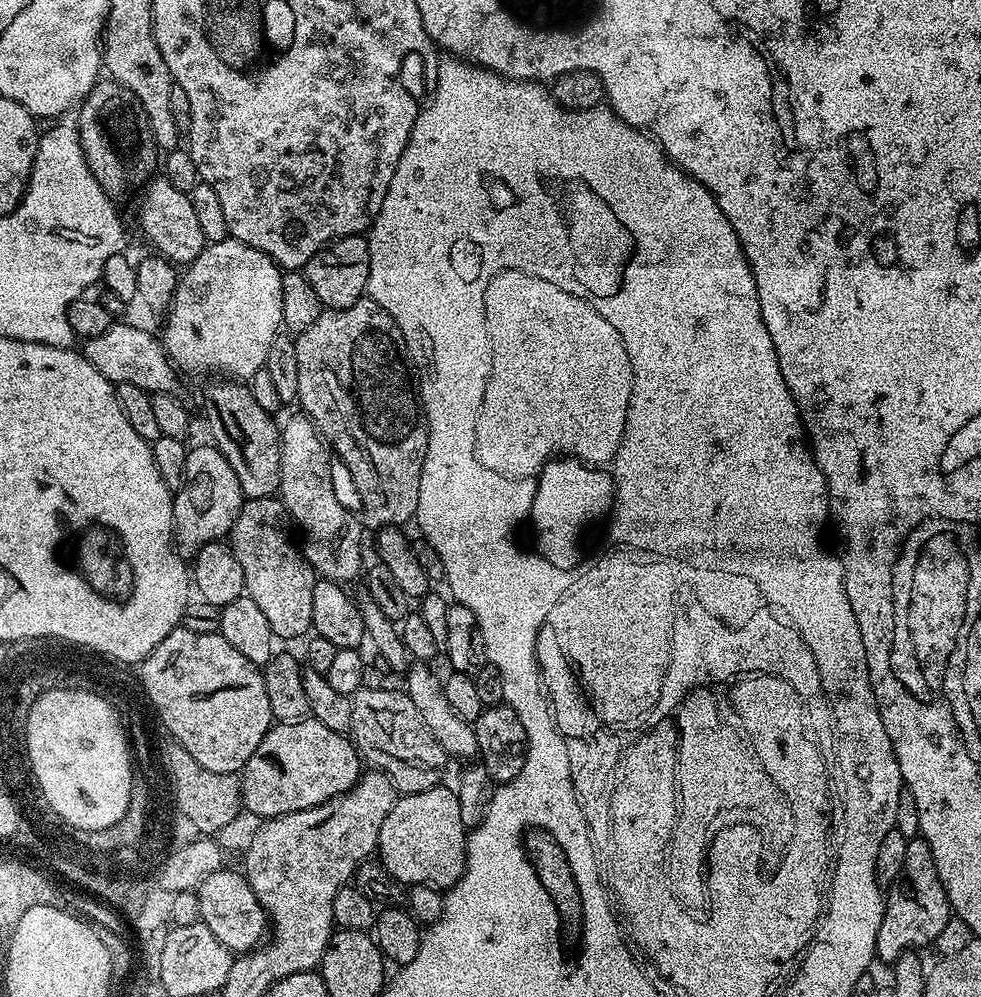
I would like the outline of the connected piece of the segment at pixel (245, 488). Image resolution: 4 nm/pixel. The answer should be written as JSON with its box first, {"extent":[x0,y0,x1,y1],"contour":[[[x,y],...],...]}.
{"extent":[208,382,280,500],"contour":[[[216,382],[208,392],[208,428],[212,431],[211,443],[234,466],[234,474],[238,474],[238,486],[242,494],[250,500],[276,496],[280,491],[280,429],[273,413],[262,410],[258,402],[254,402],[251,387],[244,382]]]}

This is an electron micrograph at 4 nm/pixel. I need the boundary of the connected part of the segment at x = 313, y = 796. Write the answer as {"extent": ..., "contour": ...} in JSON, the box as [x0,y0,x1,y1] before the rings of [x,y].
{"extent":[239,718,362,818],"contour":[[[313,718],[295,720],[293,724],[276,722],[269,728],[266,738],[262,738],[258,750],[250,754],[246,766],[239,773],[240,802],[245,813],[253,812],[259,818],[306,810],[348,792],[355,786],[361,771],[362,757],[355,743],[345,733],[335,733]]]}

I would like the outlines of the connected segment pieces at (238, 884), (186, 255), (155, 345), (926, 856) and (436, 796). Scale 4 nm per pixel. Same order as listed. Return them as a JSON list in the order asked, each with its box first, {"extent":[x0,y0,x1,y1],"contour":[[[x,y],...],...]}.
[{"extent":[197,868,270,954],"contour":[[[218,868],[214,874],[210,874],[210,878],[197,886],[198,910],[200,920],[210,930],[210,934],[222,942],[222,946],[226,946],[233,954],[243,954],[252,951],[265,939],[270,921],[243,871],[231,872],[230,868]]]},{"extent":[140,178,206,266],"contour":[[[153,178],[144,185],[140,196],[140,228],[144,236],[153,244],[155,251],[165,260],[171,260],[177,266],[187,266],[202,254],[206,241],[202,226],[194,211],[191,195],[170,186],[163,178]]]},{"extent":[82,322,178,394],"contour":[[[124,322],[112,323],[106,331],[98,334],[98,338],[90,338],[83,345],[82,355],[88,359],[90,366],[94,366],[94,370],[98,370],[102,378],[106,378],[115,385],[138,386],[143,392],[149,394],[175,393],[178,369],[165,354],[163,343],[157,337],[155,340],[144,328],[135,328],[132,324],[120,323]]]},{"extent":[876,838,949,966],"contour":[[[922,838],[909,839],[906,862],[902,862],[902,870],[884,901],[884,917],[876,939],[876,960],[885,960],[886,965],[892,966],[904,952],[935,945],[949,918],[948,895],[938,878],[938,866],[934,866],[930,846]]]},{"extent":[378,787,468,890],"contour":[[[444,787],[401,795],[382,822],[378,860],[400,885],[430,884],[447,890],[462,878],[468,832],[462,824],[455,791]]]}]

